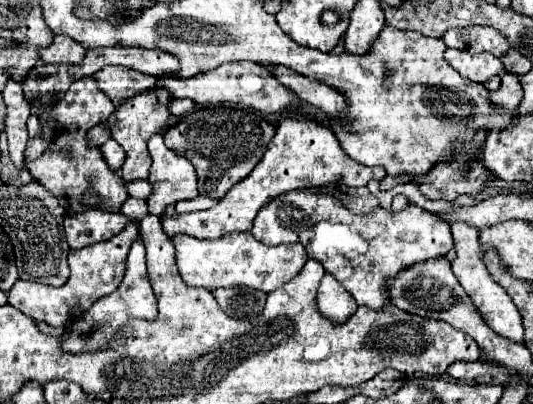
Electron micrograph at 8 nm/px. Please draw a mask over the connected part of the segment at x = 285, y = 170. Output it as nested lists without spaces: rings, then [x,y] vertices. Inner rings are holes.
[[[290,114],[280,118],[276,136],[272,138],[266,154],[262,156],[262,160],[256,164],[256,168],[250,172],[246,180],[234,184],[234,188],[230,188],[230,192],[210,210],[162,218],[162,228],[168,238],[174,238],[176,234],[188,234],[194,238],[214,240],[230,232],[252,230],[256,212],[260,212],[276,196],[302,188],[304,184],[322,186],[326,182],[340,180],[342,184],[350,184],[358,188],[358,186],[366,186],[370,180],[380,182],[384,176],[386,172],[382,168],[368,168],[346,156],[346,152],[338,144],[338,138],[330,128],[316,124],[314,118],[310,116]]]

